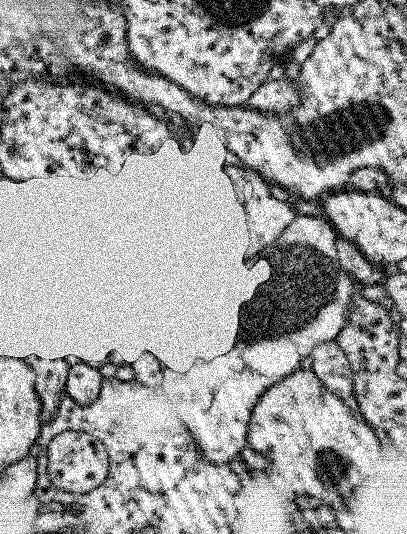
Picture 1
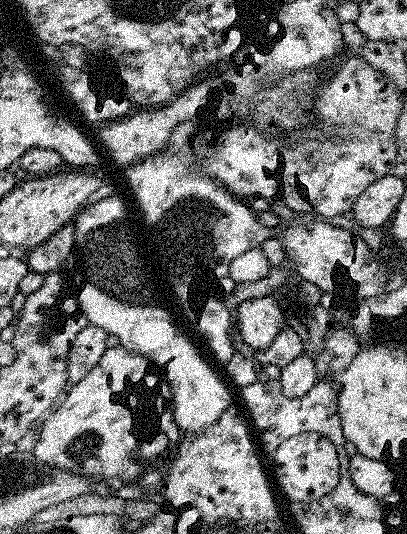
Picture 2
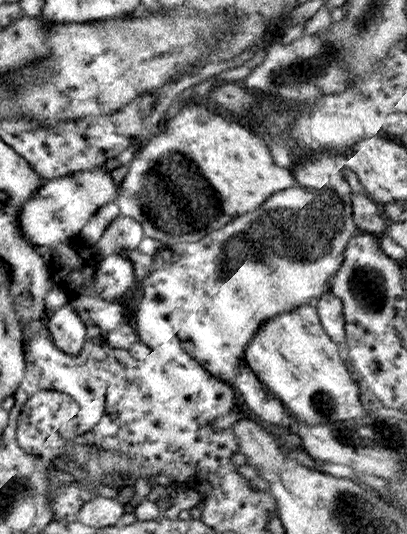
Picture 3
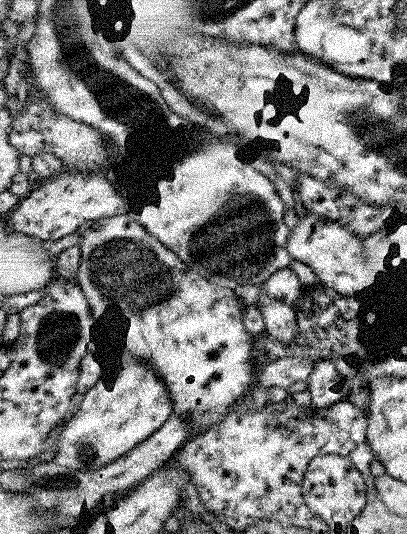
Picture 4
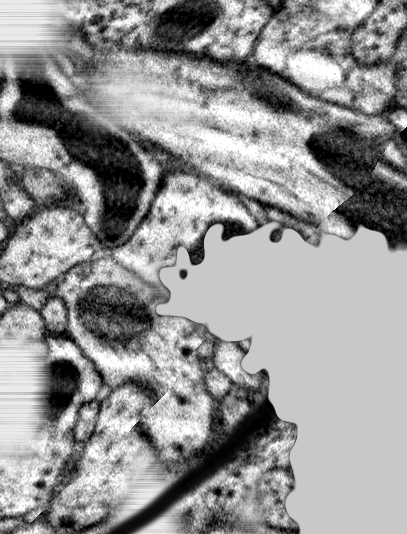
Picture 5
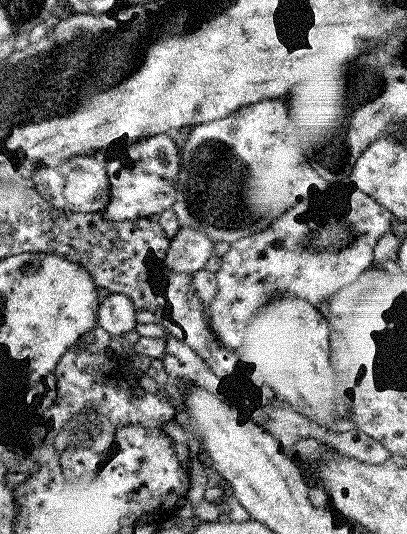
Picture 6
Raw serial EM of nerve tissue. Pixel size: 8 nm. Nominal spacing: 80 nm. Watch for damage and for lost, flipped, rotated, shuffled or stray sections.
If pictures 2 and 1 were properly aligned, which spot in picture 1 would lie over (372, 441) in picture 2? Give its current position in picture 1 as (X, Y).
(13, 443)

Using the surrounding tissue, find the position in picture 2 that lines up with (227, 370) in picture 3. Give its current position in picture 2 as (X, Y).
(192, 409)

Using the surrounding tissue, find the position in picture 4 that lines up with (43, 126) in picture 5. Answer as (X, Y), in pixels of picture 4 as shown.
(75, 83)

